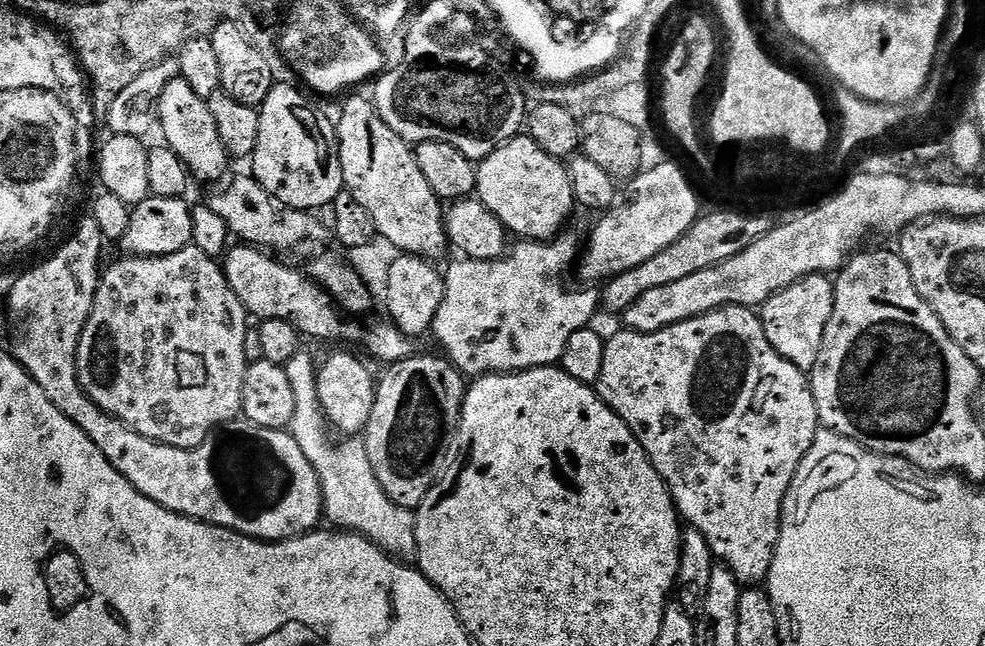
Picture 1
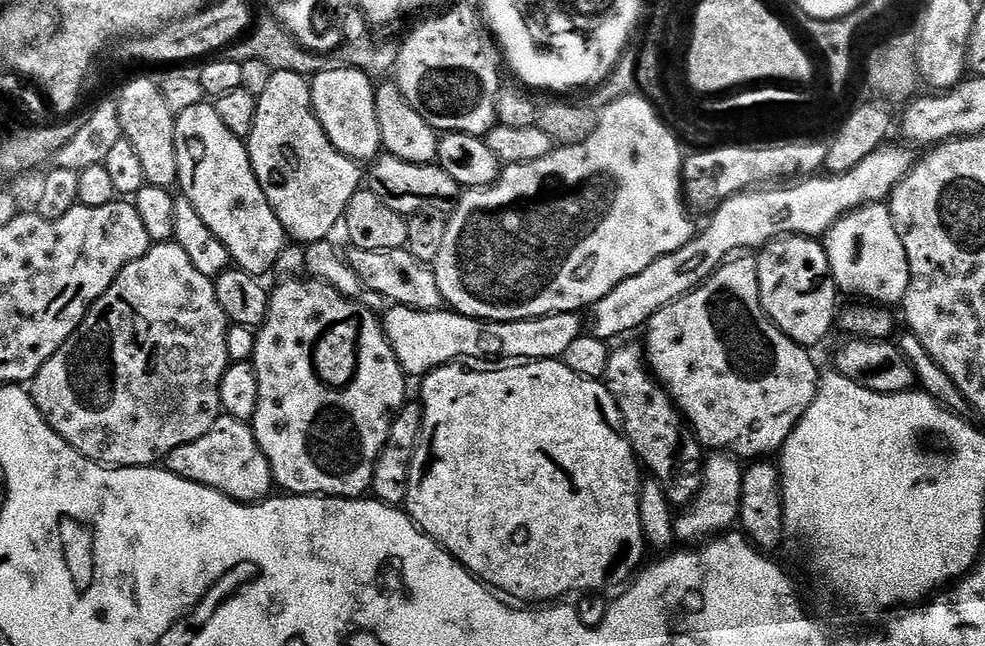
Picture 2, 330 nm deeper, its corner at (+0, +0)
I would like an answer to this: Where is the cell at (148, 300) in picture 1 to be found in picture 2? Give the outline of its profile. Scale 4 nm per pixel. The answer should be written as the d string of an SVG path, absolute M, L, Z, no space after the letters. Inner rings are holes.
M156 242L149 247L148 253L125 266L116 280L93 303L84 321L74 330L74 334L51 356L38 370L38 374L30 382L32 401L44 415L44 421L50 425L74 450L78 450L86 458L96 460L114 468L146 468L167 461L169 454L178 450L178 446L186 446L186 442L194 442L214 426L214 422L222 415L220 405L220 383L230 361L227 352L227 334L230 327L228 315L218 306L218 294L213 277L202 274L186 250L174 242Z

